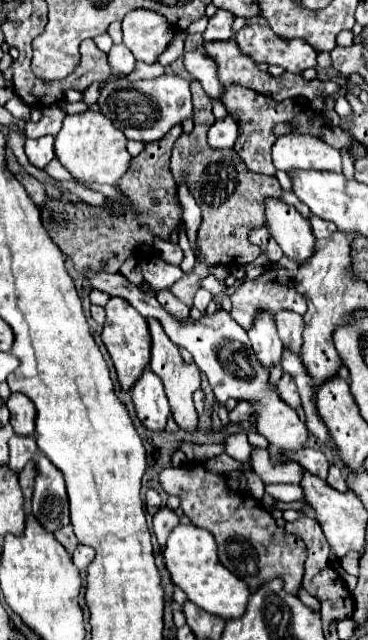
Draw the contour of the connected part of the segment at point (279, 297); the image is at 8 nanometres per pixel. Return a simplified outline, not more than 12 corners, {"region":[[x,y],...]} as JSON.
{"region":[[283,256],[233,292],[231,316],[245,330],[257,310],[305,314],[295,290],[299,262]]}

